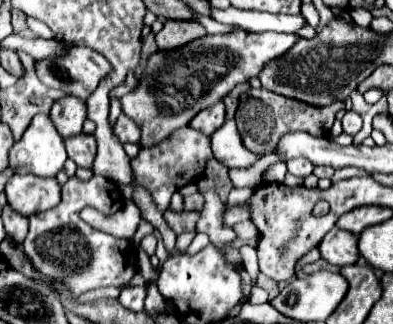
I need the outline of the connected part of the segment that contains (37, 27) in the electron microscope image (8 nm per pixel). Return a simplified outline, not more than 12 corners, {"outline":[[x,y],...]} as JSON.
{"outline":[[28,18],[28,28],[36,36],[54,40],[52,30],[46,24]]}

